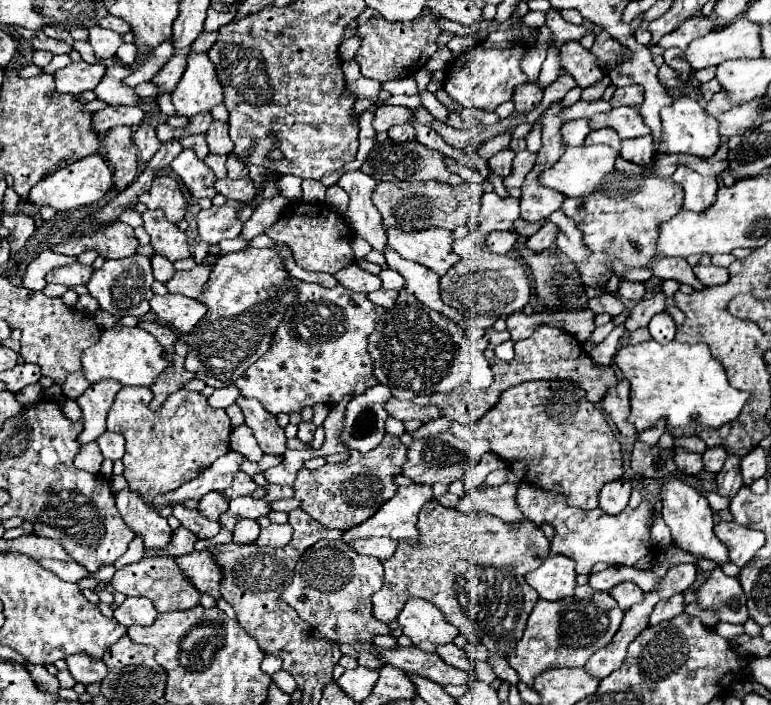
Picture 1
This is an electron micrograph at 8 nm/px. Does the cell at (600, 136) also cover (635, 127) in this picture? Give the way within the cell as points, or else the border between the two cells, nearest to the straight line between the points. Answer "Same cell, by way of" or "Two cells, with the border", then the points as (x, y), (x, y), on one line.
Two cells, with the border (592, 130), (610, 128), (610, 130), (616, 131), (618, 138), (621, 138), (622, 140)

